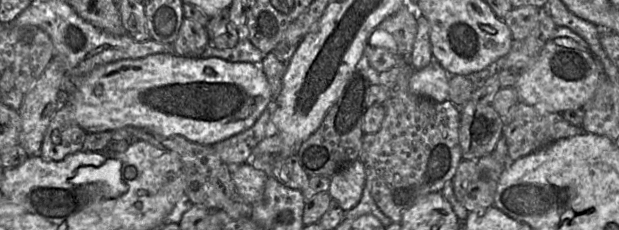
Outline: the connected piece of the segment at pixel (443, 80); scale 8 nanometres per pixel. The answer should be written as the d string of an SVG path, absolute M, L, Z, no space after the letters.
M436 61L420 70L415 70L409 79L409 90L435 102L444 102L449 99L449 74Z

